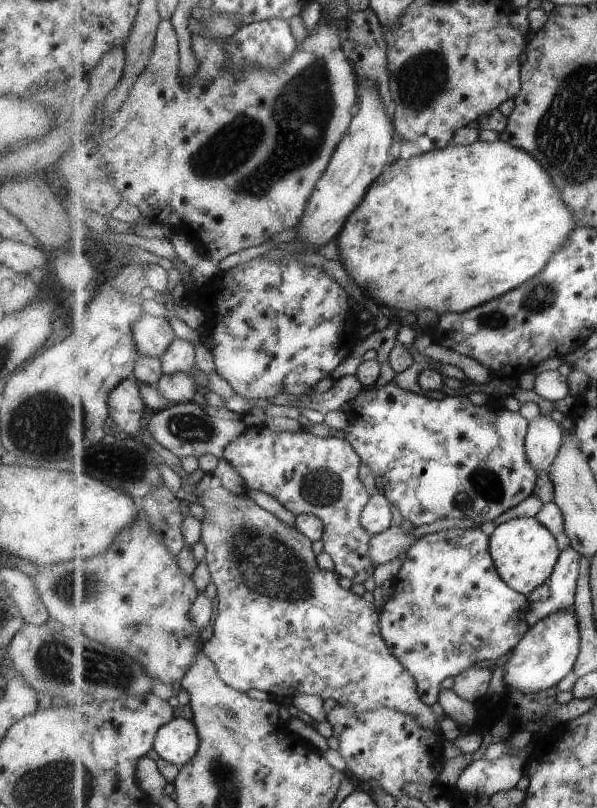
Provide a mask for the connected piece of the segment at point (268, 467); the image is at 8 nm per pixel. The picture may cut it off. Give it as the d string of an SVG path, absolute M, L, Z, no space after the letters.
M259 425L235 437L223 457L243 478L243 488L274 496L296 516L309 513L324 522L323 550L332 557L339 576L361 584L371 578L377 566L369 548L373 535L361 524L362 512L371 496L361 480L362 458L348 440L318 438L303 432L303 428L273 432Z

